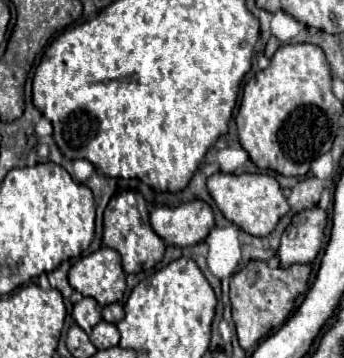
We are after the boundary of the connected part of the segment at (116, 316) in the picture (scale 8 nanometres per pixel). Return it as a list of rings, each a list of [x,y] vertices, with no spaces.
[[[116,302],[109,304],[109,306],[103,306],[103,320],[105,320],[105,322],[117,324],[124,316],[125,312],[121,303]]]

